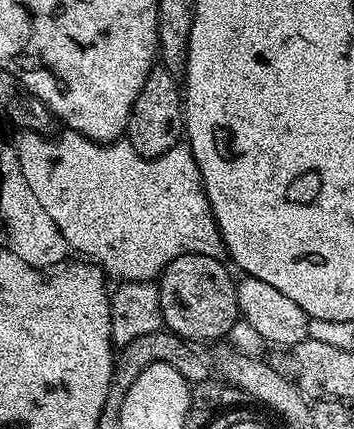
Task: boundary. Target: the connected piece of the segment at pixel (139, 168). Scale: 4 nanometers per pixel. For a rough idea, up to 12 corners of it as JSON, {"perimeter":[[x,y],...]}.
{"perimeter":[[27,131],[22,164],[118,281],[226,255],[188,143]]}

